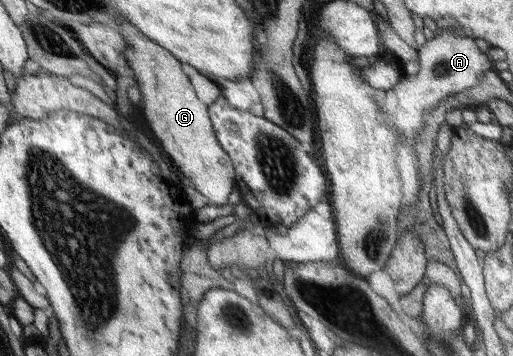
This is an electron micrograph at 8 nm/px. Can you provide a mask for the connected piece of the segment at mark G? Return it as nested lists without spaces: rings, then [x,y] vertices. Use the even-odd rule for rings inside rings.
[[[126,18],[119,21],[119,29],[121,29],[124,39],[128,41],[128,49],[126,49],[127,63],[132,69],[133,78],[139,89],[142,102],[142,120],[145,120],[153,131],[155,138],[158,139],[161,149],[176,166],[181,177],[187,177],[193,185],[193,188],[202,196],[208,199],[212,205],[224,205],[227,203],[226,197],[234,187],[234,171],[232,171],[231,158],[218,142],[215,133],[212,133],[210,121],[208,121],[208,111],[206,104],[196,99],[194,90],[191,88],[187,75],[182,71],[182,66],[178,59],[172,57],[166,49],[155,45],[148,39],[131,21]]]

